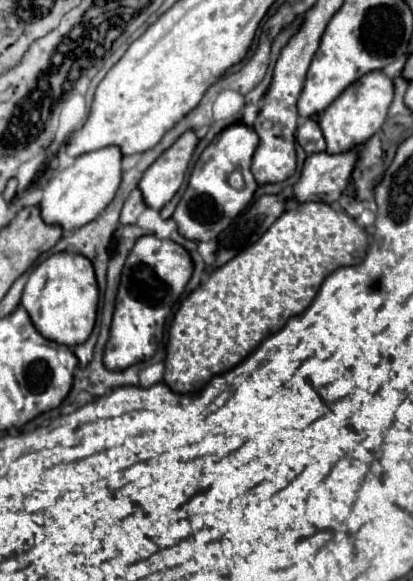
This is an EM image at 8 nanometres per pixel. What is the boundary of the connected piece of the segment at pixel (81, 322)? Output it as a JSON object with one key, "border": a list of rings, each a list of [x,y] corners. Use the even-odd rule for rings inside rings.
{"border":[[[55,253],[41,261],[31,271],[21,297],[21,305],[35,323],[35,329],[43,337],[67,347],[85,343],[91,335],[97,315],[97,301],[99,289],[91,261],[83,255],[71,253]]]}

